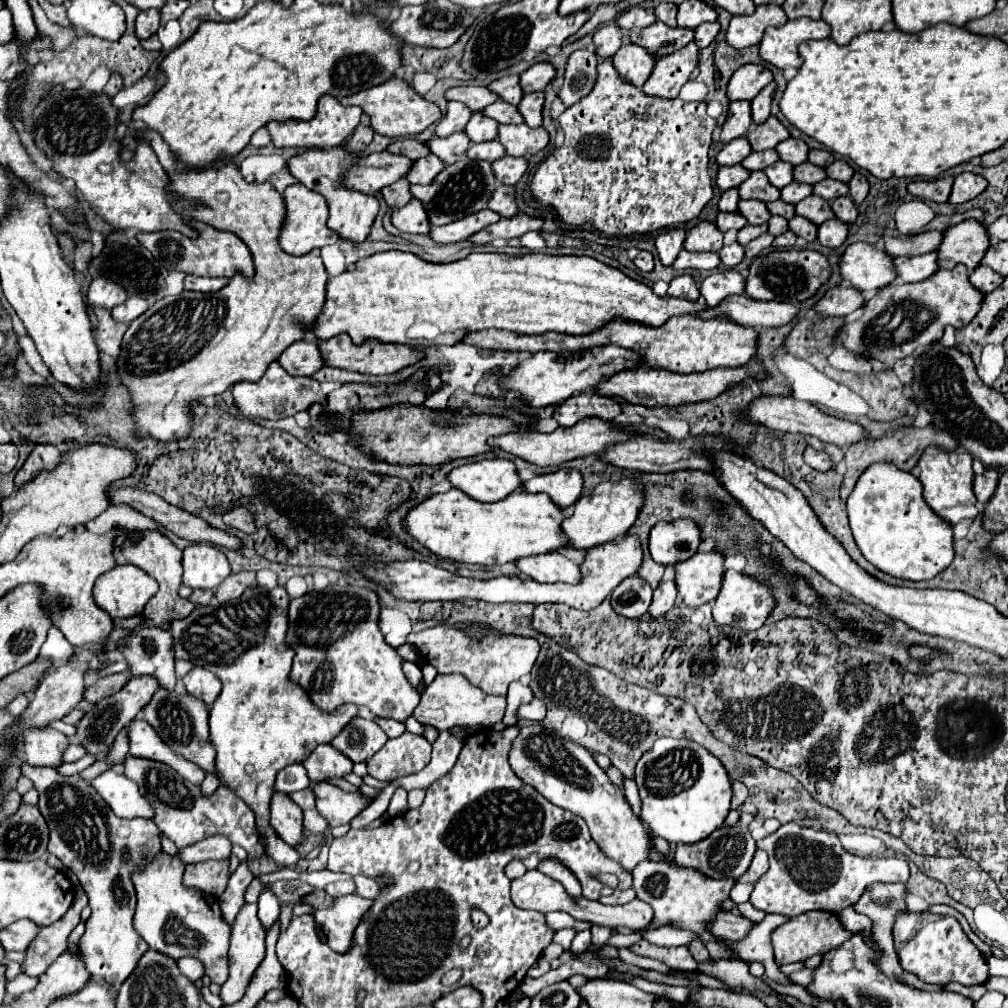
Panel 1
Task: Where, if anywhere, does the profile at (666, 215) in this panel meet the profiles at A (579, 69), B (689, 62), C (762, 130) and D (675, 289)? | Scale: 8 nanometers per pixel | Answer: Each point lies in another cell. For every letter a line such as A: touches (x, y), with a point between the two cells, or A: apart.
A: touches (589, 91)
B: touches (657, 96)
C: apart
D: apart

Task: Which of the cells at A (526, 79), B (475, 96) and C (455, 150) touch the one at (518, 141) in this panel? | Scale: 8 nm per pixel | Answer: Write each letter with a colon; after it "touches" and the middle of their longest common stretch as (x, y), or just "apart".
A: apart
B: apart
C: apart

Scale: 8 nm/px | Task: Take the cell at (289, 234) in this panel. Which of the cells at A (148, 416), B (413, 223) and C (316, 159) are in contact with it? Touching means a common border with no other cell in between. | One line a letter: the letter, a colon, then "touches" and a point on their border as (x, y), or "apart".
A: touches (279, 233)
B: apart
C: touches (327, 206)

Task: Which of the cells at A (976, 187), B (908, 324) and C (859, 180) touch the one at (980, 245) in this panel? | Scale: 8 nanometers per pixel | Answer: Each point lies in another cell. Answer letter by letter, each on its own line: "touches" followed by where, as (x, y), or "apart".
A: apart
B: touches (956, 266)
C: apart

